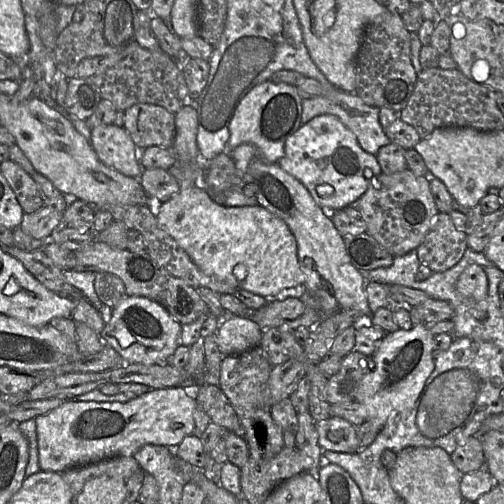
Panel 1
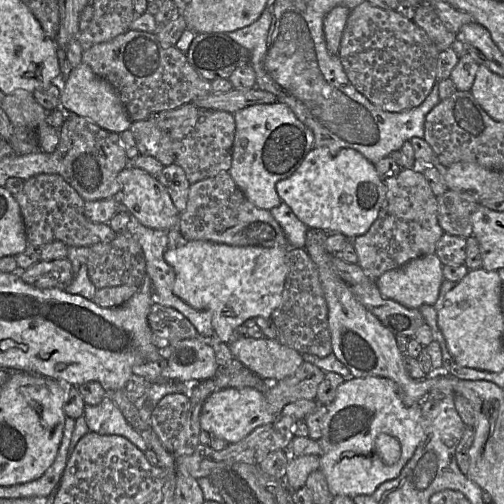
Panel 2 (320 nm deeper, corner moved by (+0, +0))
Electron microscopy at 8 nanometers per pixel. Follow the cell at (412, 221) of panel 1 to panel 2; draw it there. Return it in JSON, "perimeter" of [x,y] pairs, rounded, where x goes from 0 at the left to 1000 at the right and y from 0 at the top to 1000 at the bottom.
{"perimeter":[[[798,333],[786,351],[762,357],[762,367],[766,389],[746,437],[724,464],[696,474],[710,508],[708,522],[718,530],[722,542],[744,560],[766,538],[792,532],[819,514],[861,504],[867,480],[881,464],[869,440],[867,389],[861,387],[833,333]]]}

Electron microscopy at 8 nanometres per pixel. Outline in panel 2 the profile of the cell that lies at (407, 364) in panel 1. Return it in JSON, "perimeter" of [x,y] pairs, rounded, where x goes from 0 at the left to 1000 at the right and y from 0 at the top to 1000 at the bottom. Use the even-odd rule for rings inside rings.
{"perimeter":[[[748,746],[704,748],[685,756],[653,804],[641,863],[631,875],[641,893],[635,931],[655,974],[663,984],[696,988],[740,980],[758,958],[794,942],[837,875],[839,859],[835,802],[808,806],[802,780],[782,756]],[[754,861],[784,867],[796,883],[796,905],[778,923],[764,921],[746,899],[744,875]]]}

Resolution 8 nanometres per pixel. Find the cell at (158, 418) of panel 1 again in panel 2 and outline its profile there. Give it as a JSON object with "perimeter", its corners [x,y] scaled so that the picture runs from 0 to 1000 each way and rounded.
{"perimeter":[[[450,770],[421,780],[405,798],[397,843],[403,855],[413,857],[423,869],[442,871],[454,881],[464,881],[504,851],[540,837],[546,823],[538,819],[524,780],[504,770]]]}

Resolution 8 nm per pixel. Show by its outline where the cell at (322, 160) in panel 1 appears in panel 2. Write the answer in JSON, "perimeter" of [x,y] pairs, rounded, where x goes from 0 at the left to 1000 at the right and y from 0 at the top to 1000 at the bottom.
{"perimeter":[[[619,294],[581,345],[552,359],[546,371],[558,397],[611,452],[673,460],[694,474],[720,466],[732,456],[766,389],[762,359],[752,353],[744,327],[698,294],[679,294],[669,302],[655,302],[647,294]]]}

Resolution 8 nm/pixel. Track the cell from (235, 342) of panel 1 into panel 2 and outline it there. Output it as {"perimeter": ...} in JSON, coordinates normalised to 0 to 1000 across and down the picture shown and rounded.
{"perimeter":[[[383,476],[349,492],[331,492],[325,512],[347,540],[343,581],[381,611],[417,619],[427,673],[431,679],[454,683],[458,663],[468,649],[484,645],[492,633],[538,629],[558,601],[571,546],[567,502],[573,492],[583,490],[460,488],[409,476]]]}

